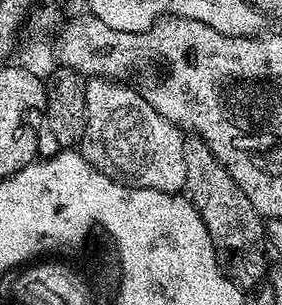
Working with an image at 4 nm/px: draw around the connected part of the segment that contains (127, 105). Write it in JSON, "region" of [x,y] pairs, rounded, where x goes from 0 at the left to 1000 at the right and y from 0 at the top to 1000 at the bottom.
{"region":[[[319,256],[301,275],[309,384],[280,472],[287,511],[337,554],[461,613],[652,630],[663,528],[649,528],[660,446],[500,315],[482,282],[429,266]]]}

